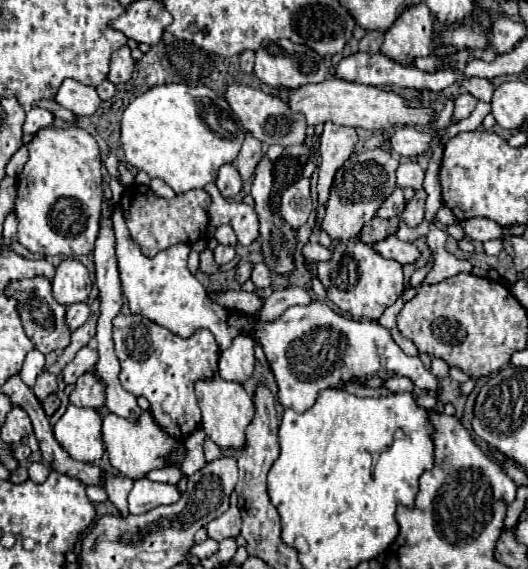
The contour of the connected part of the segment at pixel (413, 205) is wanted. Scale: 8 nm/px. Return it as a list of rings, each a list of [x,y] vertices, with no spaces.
[[[417,190],[415,196],[413,196],[413,200],[411,200],[411,202],[407,204],[407,208],[403,210],[401,220],[403,220],[407,226],[415,228],[415,226],[419,226],[419,224],[423,222],[423,218],[425,218],[425,190]]]

